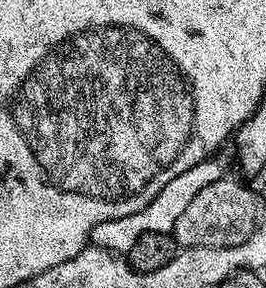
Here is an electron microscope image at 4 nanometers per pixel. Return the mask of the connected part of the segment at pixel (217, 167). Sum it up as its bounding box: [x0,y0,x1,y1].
[89,147,236,256]

